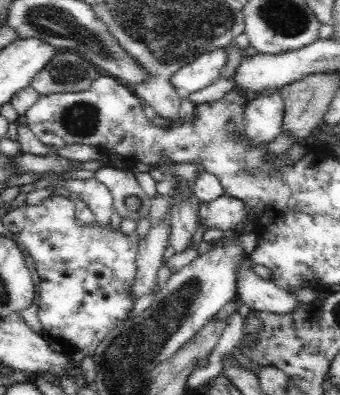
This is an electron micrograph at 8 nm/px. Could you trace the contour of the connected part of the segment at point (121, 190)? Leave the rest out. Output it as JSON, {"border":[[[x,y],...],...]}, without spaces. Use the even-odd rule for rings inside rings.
{"border":[[[103,167],[95,172],[95,176],[110,189],[112,212],[118,214],[121,220],[130,218],[130,220],[138,222],[148,217],[150,212],[150,197],[140,187],[133,171],[130,169],[119,170],[114,167]],[[132,194],[142,200],[142,206],[137,212],[131,212],[124,205],[126,196],[132,196]]]}

